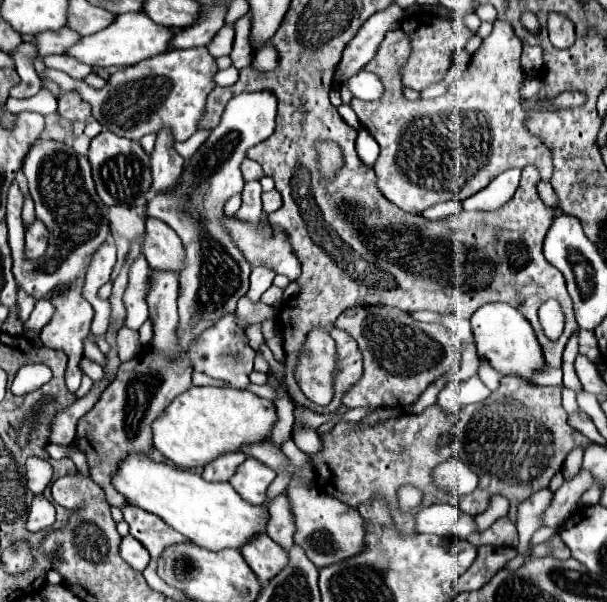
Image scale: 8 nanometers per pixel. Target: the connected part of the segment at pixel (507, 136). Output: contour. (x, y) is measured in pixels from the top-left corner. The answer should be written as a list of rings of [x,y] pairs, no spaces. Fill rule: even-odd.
[[[494,22],[492,34],[474,52],[462,82],[434,100],[404,98],[400,68],[410,52],[410,38],[404,30],[388,32],[376,58],[364,67],[382,78],[386,88],[382,98],[376,102],[350,100],[360,124],[380,144],[374,170],[378,188],[390,202],[410,214],[422,214],[426,208],[446,200],[462,202],[486,188],[506,168],[524,168],[528,164],[540,170],[542,180],[550,181],[552,152],[526,128],[528,110],[520,96],[526,72],[520,64],[520,38],[508,22]]]

